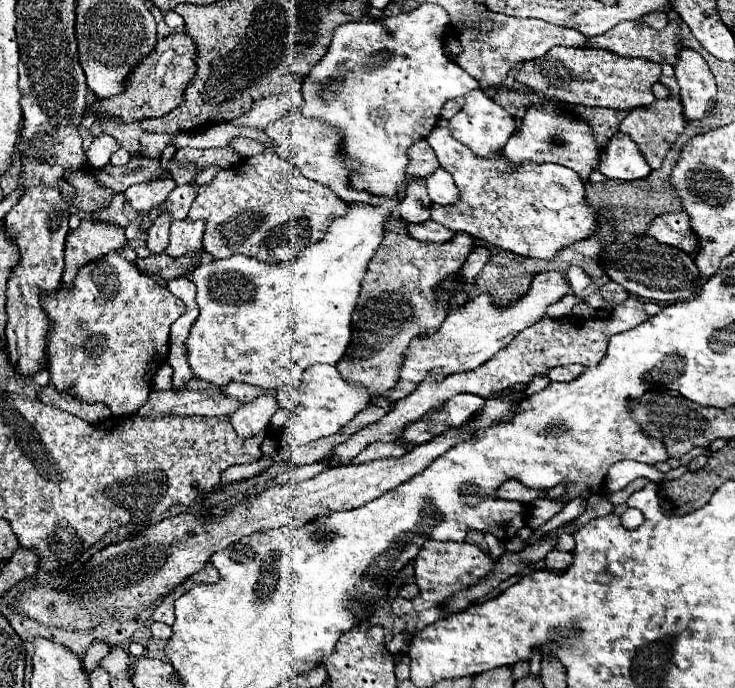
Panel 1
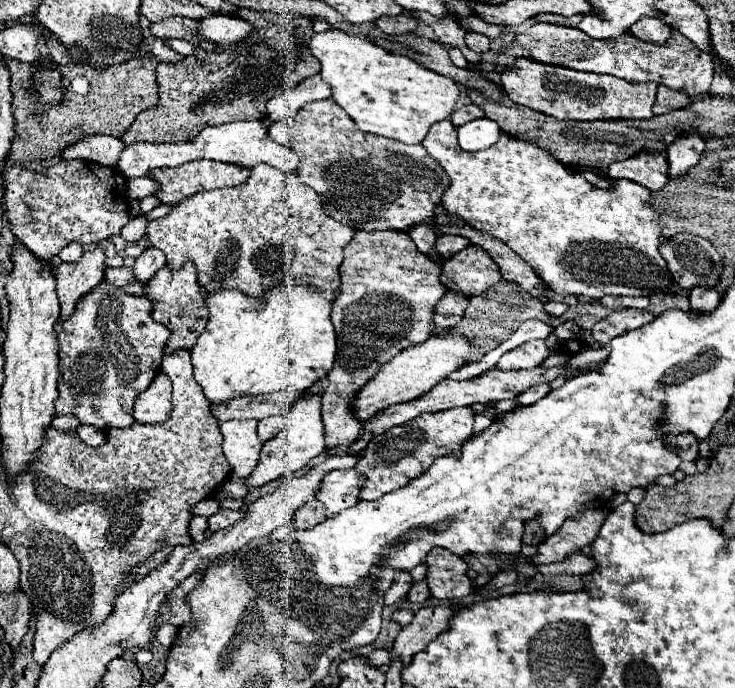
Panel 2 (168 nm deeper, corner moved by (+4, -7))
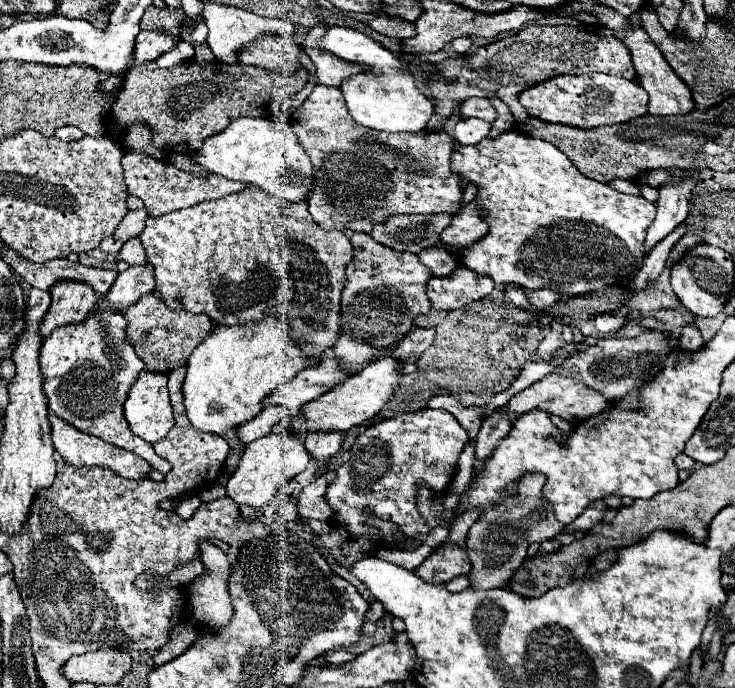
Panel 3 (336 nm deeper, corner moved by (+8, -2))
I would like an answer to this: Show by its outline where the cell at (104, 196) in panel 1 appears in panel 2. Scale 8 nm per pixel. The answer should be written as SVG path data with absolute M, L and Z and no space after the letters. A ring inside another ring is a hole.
M63 161L49 167L43 173L27 171L21 167L11 167L3 171L5 175L5 207L9 211L9 221L13 225L13 235L19 237L37 257L51 261L69 241L79 241L83 245L95 245L111 235L117 235L129 221L129 197L125 187L125 177L117 169L95 165L93 161Z

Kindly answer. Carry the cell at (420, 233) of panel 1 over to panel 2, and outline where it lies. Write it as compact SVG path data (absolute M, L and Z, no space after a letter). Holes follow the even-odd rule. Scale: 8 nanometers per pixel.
M439 235L437 241L435 241L435 249L441 257L451 257L455 255L457 251L465 249L467 247L467 239L461 237L461 235Z

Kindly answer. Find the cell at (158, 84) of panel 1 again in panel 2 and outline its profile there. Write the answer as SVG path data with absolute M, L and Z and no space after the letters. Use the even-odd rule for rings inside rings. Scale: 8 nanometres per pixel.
M151 53L141 59L125 61L123 65L111 65L107 69L93 69L87 63L75 63L63 67L63 85L67 93L67 103L63 105L43 105L37 95L29 91L29 81L33 77L33 67L29 63L21 63L15 59L7 61L11 73L11 93L13 93L13 113L17 119L13 149L9 151L9 159L17 163L49 159L59 155L67 145L81 141L87 135L111 135L121 137L131 121L147 109L153 109L159 101L157 89L157 57Z

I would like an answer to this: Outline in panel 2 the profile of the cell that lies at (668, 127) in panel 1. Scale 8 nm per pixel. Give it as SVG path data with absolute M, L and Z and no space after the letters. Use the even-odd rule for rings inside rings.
M641 151L629 157L627 161L611 163L607 173L611 179L629 179L647 187L649 191L659 191L669 181L667 171L669 171L669 163L665 153Z

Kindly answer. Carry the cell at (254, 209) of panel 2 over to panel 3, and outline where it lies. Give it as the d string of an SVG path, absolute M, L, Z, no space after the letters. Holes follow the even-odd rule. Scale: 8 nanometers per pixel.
M247 186L243 192L219 200L175 210L161 218L147 218L139 240L155 270L155 288L163 294L169 310L207 314L219 326L261 322L265 316L281 312L275 316L289 326L291 340L305 356L313 352L313 358L315 354L323 358L335 346L341 334L341 290L347 284L345 268L353 260L353 246L343 232L323 232L313 222L307 202L287 204Z

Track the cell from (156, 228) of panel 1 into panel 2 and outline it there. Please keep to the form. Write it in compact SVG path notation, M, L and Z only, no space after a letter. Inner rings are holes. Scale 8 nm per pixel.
M147 247L137 259L135 259L135 265L133 265L133 271L135 271L135 277L139 281L149 281L159 267L163 267L167 261L165 261L165 253L155 249L155 247Z

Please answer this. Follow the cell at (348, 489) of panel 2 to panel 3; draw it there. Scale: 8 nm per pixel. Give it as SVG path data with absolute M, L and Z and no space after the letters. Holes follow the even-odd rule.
M319 476L309 486L303 488L301 496L297 498L297 512L301 518L313 518L313 520L329 520L329 508L325 504L325 492L327 492L329 478Z

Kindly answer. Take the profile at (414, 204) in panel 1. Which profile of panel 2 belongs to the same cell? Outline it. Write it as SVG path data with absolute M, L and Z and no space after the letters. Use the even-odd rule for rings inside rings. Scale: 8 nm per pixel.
M423 221L423 223L413 225L409 229L409 237L415 241L415 245L421 249L421 253L427 253L427 255L439 259L439 253L435 253L435 249L433 249L433 243L437 239L435 221Z

